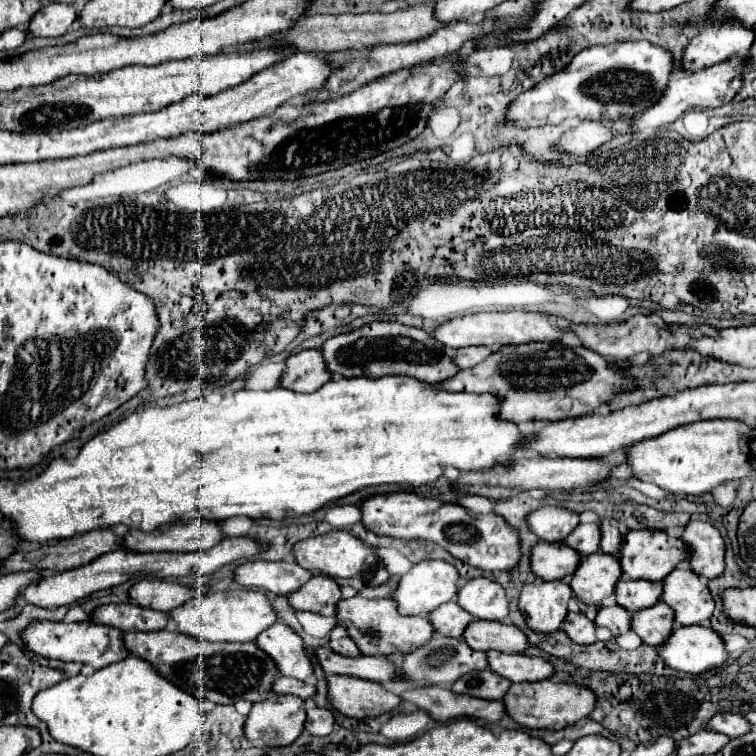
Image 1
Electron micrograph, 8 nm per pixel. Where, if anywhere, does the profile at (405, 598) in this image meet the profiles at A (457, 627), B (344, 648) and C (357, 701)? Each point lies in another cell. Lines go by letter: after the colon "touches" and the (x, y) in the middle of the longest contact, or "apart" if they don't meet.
A: touches (439, 606)
B: apart
C: apart

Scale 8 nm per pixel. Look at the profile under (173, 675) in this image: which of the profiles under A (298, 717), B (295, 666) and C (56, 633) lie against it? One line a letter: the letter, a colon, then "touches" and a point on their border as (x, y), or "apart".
A: touches (263, 698)
B: touches (268, 656)
C: touches (123, 644)

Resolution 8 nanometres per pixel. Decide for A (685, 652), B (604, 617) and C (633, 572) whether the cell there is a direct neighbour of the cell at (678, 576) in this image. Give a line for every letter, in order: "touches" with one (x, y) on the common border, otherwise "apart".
A: touches (691, 624)
B: apart
C: touches (671, 570)

